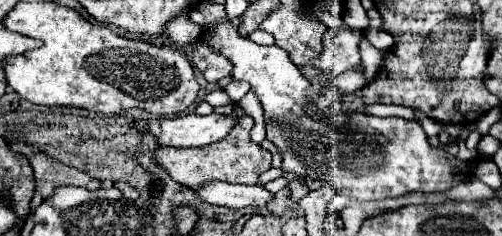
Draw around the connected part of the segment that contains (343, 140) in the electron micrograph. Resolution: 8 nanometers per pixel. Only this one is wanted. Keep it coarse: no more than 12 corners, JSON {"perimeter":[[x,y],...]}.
{"perimeter":[[214,23],[284,173],[360,201],[470,177],[418,121],[332,111],[286,51]]}

